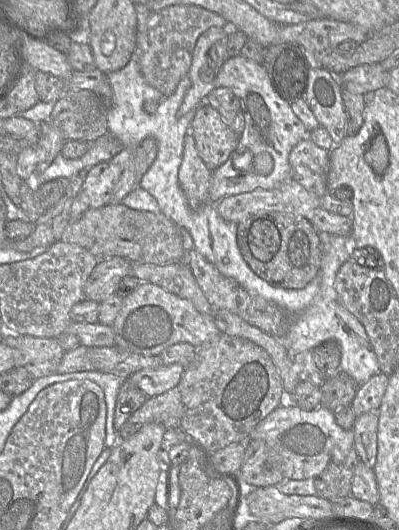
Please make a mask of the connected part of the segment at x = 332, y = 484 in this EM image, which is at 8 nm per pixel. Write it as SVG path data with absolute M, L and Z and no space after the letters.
M329 464L314 478L316 495L327 500L351 496L353 475L343 464Z

